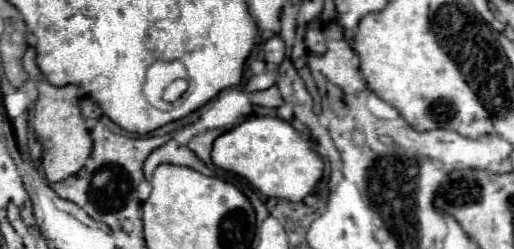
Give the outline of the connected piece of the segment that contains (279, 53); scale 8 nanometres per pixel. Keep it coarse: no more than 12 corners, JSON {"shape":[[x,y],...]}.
{"shape":[[274,35],[264,45],[266,63],[278,67],[284,61],[284,41]]}

